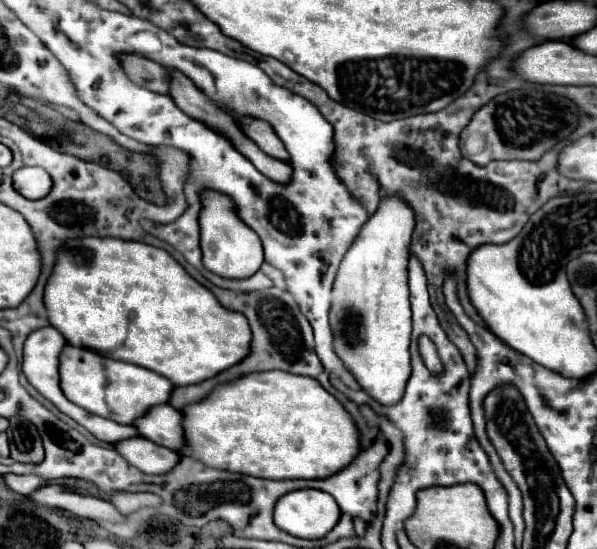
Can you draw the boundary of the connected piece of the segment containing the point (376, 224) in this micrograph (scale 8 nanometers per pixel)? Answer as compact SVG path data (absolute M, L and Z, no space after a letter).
M384 199L378 211L364 223L358 239L346 253L336 281L334 281L334 301L330 309L330 325L334 329L334 345L338 357L354 373L360 387L382 405L394 405L404 395L406 381L412 373L410 367L410 333L412 333L412 315L408 303L408 245L414 229L412 209L400 199Z

